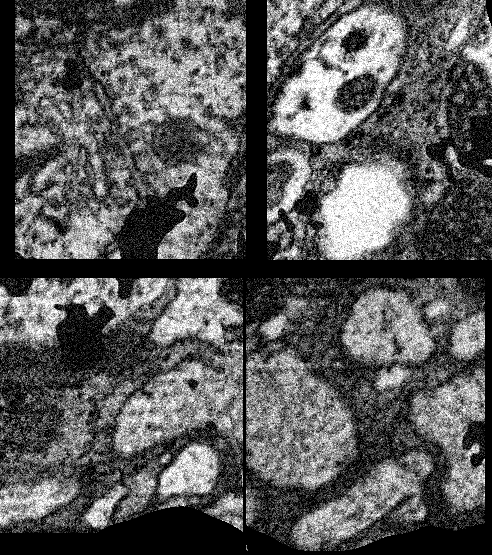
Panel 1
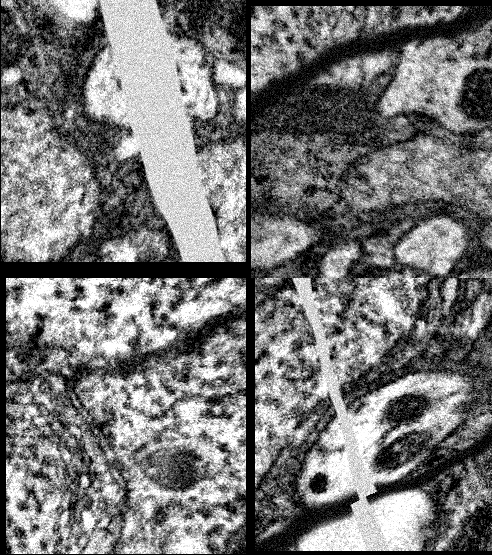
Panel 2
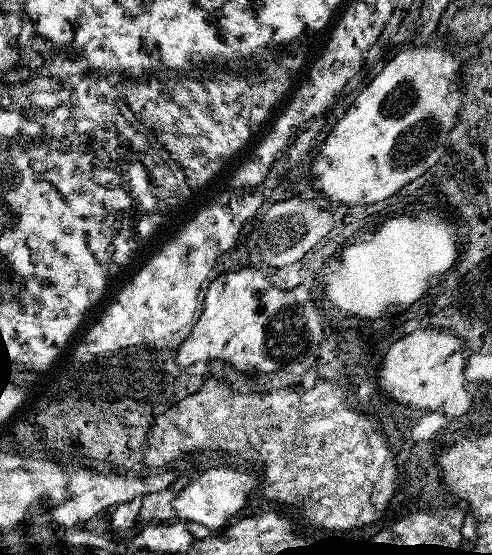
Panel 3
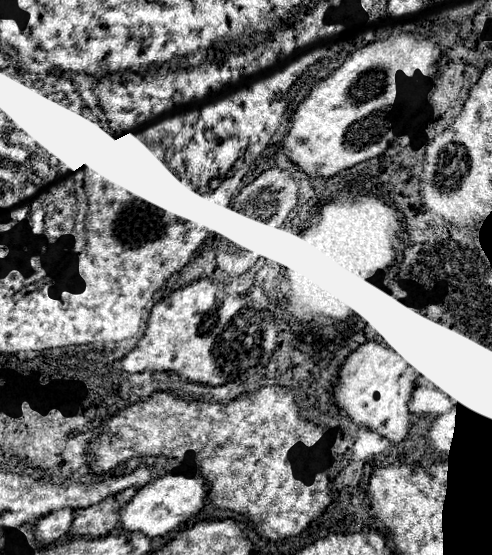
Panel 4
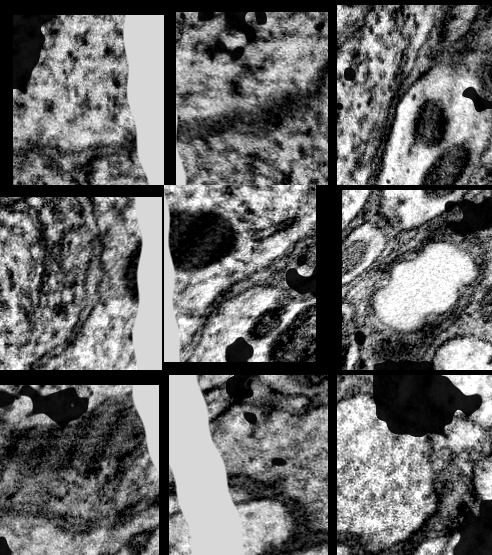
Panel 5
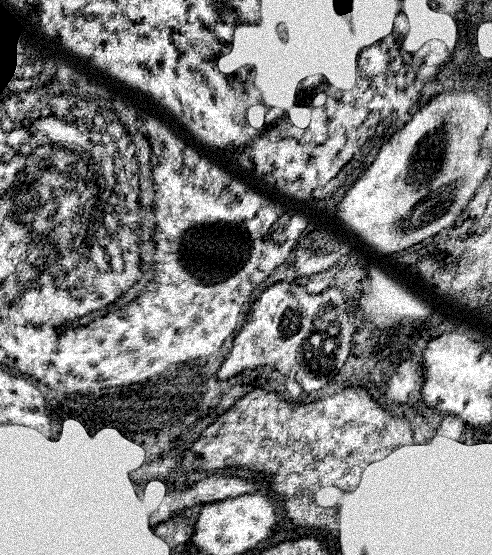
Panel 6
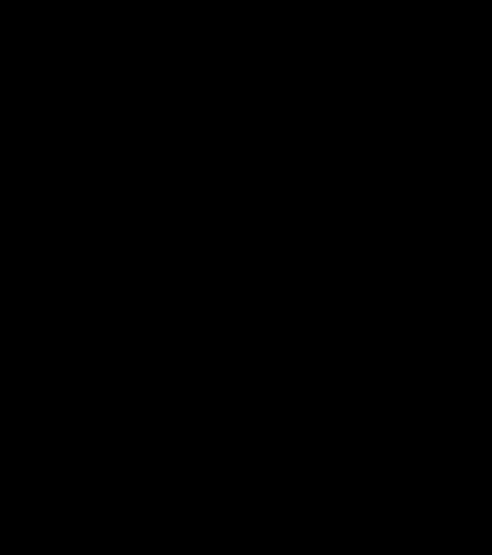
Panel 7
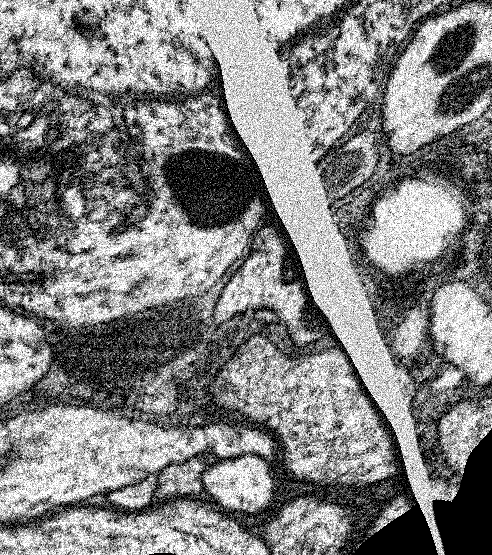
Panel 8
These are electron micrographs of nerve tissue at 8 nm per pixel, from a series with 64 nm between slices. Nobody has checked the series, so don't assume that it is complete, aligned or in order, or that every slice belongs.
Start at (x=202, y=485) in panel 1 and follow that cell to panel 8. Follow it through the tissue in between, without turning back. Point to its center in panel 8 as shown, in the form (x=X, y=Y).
(x=248, y=483)

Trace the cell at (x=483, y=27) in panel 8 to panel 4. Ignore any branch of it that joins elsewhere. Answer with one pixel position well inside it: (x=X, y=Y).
(x=349, y=119)

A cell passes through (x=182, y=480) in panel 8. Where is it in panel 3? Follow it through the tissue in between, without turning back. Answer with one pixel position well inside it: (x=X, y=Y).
(x=159, y=508)

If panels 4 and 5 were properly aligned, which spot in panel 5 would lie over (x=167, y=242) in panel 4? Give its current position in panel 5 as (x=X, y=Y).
(x=224, y=260)

